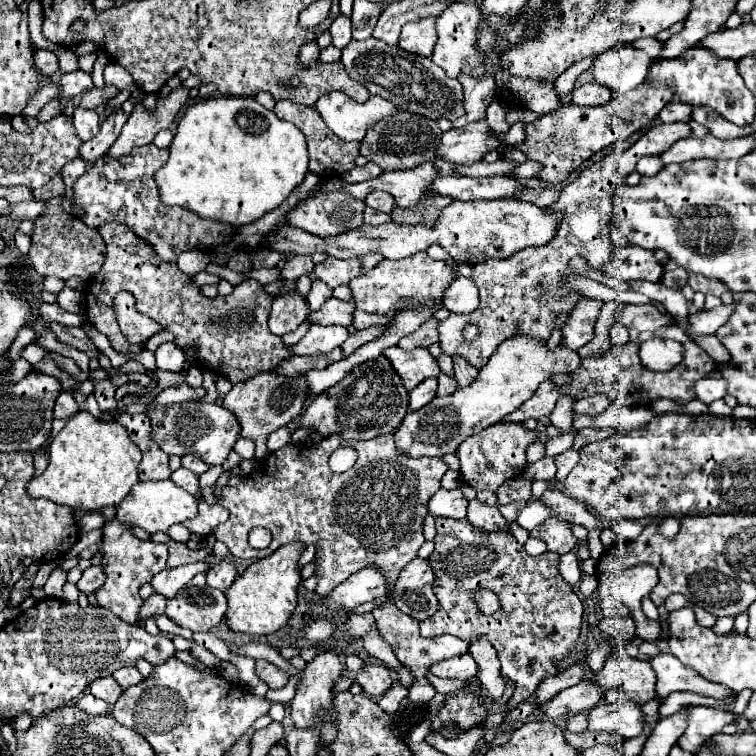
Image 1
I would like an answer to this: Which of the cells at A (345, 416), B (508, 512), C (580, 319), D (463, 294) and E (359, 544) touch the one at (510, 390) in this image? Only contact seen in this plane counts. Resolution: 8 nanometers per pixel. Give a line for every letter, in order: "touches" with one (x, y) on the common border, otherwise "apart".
A: touches (401, 422)
B: apart
C: touches (568, 347)
D: apart
E: touches (410, 455)

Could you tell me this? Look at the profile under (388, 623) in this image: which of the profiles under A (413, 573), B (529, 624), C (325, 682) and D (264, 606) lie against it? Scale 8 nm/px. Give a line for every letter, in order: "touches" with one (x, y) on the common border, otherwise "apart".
A: touches (403, 612)
B: touches (440, 635)
C: apart
D: apart

